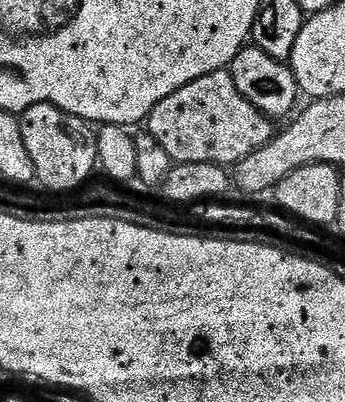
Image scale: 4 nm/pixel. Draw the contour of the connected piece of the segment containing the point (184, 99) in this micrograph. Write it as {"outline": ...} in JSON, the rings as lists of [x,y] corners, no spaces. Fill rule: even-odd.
{"outline":[[[226,69],[209,72],[209,76],[201,76],[201,80],[177,88],[173,96],[165,96],[165,100],[161,100],[147,117],[145,130],[157,140],[157,144],[161,144],[161,148],[165,148],[165,152],[169,152],[172,163],[212,162],[231,168],[245,160],[245,156],[257,152],[257,148],[269,144],[273,136],[271,126],[272,119],[253,108],[253,104],[237,92],[231,71]]]}

